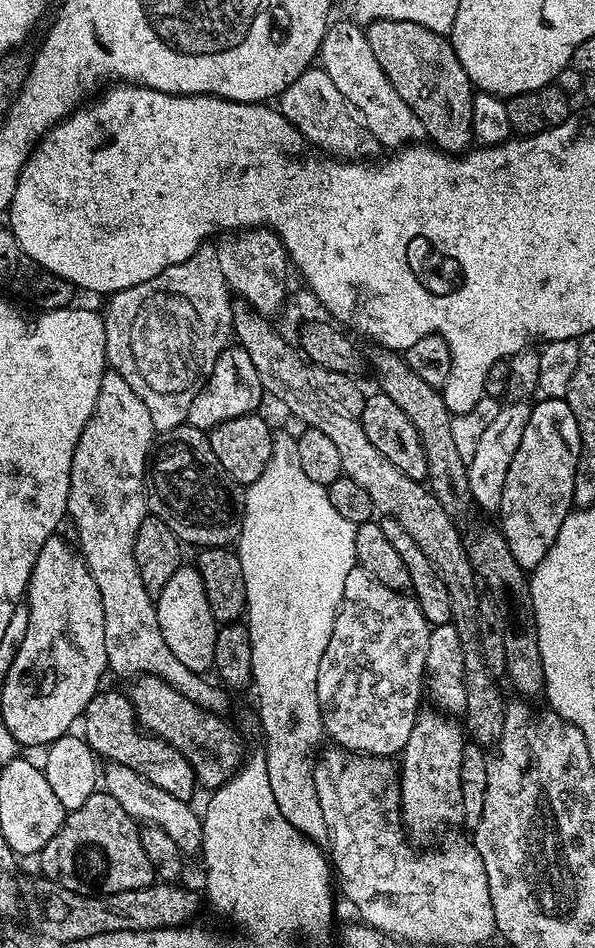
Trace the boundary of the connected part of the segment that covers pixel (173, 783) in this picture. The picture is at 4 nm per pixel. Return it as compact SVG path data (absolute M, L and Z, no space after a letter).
M123 691L97 692L96 697L86 706L82 717L83 724L82 736L97 757L105 756L105 761L130 766L130 770L138 770L138 774L154 782L154 786L166 790L166 794L174 794L174 798L191 801L192 795L198 792L196 775L190 762L182 758L182 754L178 754L174 746L141 729L136 722L136 712Z

